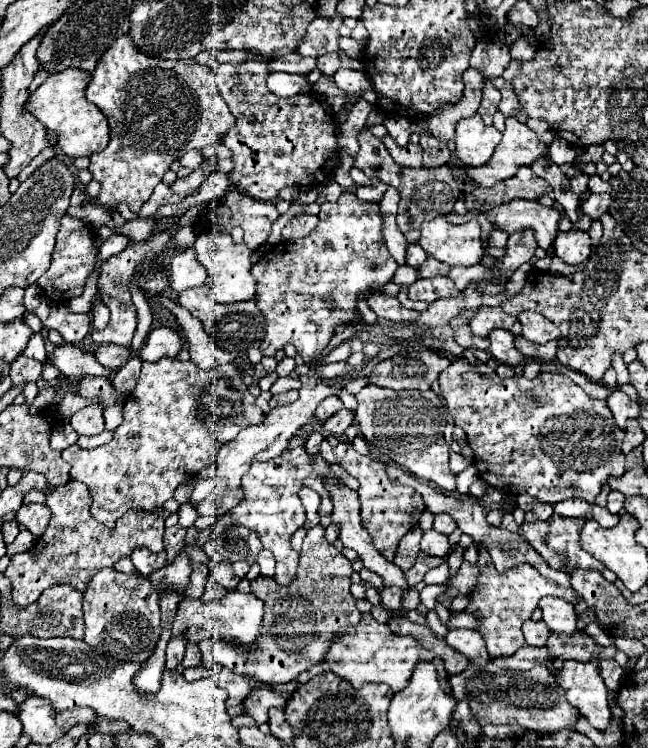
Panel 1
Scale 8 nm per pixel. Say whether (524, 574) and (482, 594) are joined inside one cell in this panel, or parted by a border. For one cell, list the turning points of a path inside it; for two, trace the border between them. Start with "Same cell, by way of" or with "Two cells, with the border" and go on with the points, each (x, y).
Same cell, by way of (516, 587), (498, 595)

